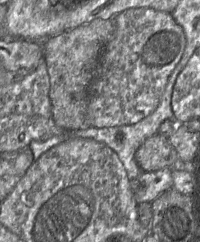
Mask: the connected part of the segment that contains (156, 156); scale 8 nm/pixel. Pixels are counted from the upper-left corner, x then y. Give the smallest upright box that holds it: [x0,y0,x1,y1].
[135,133,178,172]

